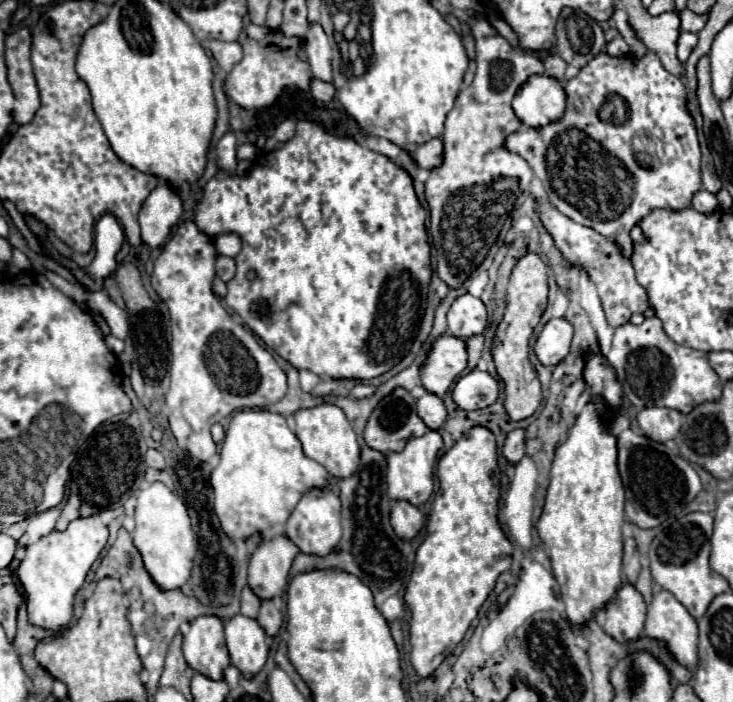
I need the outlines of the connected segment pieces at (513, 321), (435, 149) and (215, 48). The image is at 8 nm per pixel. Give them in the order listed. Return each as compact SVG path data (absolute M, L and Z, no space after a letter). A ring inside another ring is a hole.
M526 254L518 260L506 288L506 312L492 340L492 358L496 364L496 372L504 382L504 392L506 392L504 408L510 420L514 422L532 416L542 402L540 382L528 356L530 356L530 336L534 332L534 326L540 322L542 312L546 310L546 296L548 296L546 280L548 280L546 264L542 262L540 256Z
M434 138L422 146L418 146L414 150L414 160L420 168L438 168L438 164L442 164L442 140Z
M212 40L210 42L210 52L216 58L218 66L224 72L230 72L234 64L242 60L242 48L238 42L222 42L222 40Z

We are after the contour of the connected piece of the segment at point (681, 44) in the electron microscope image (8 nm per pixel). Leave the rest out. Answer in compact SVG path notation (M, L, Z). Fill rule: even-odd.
M680 32L680 38L678 38L678 60L682 64L686 64L686 60L688 60L692 48L696 46L696 42L698 42L696 34L692 34L692 32Z

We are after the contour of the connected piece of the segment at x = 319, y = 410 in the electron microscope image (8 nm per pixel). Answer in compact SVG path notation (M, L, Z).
M324 402L314 408L302 408L294 414L294 424L296 424L296 436L302 442L304 454L320 462L330 472L330 476L348 478L356 472L360 464L360 446L350 422L346 420L346 414L338 406Z

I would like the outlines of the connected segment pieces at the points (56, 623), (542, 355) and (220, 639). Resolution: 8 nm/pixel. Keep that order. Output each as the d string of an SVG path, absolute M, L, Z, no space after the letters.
M88 516L74 520L64 532L50 532L38 542L26 546L26 556L16 570L26 596L28 596L28 620L46 630L60 630L72 620L74 594L84 584L90 566L98 560L102 548L108 542L108 526L100 516Z
M564 318L550 320L540 332L534 352L544 366L556 366L566 358L572 342L572 326Z
M198 616L190 626L190 632L184 636L182 646L186 662L212 680L220 680L224 668L230 664L222 628L224 626L218 616Z

